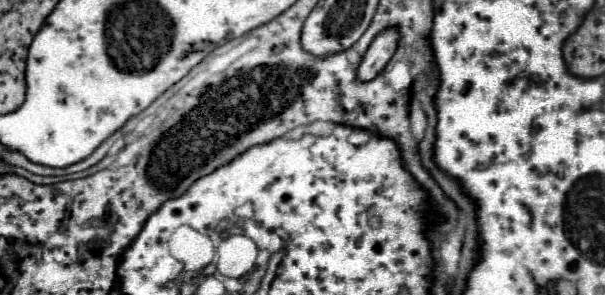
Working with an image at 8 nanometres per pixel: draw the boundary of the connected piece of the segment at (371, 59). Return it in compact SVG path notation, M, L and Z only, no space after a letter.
M384 28L370 44L368 52L364 54L360 68L358 68L358 78L360 80L372 80L374 76L384 70L388 60L394 56L400 40L400 30L398 28Z

